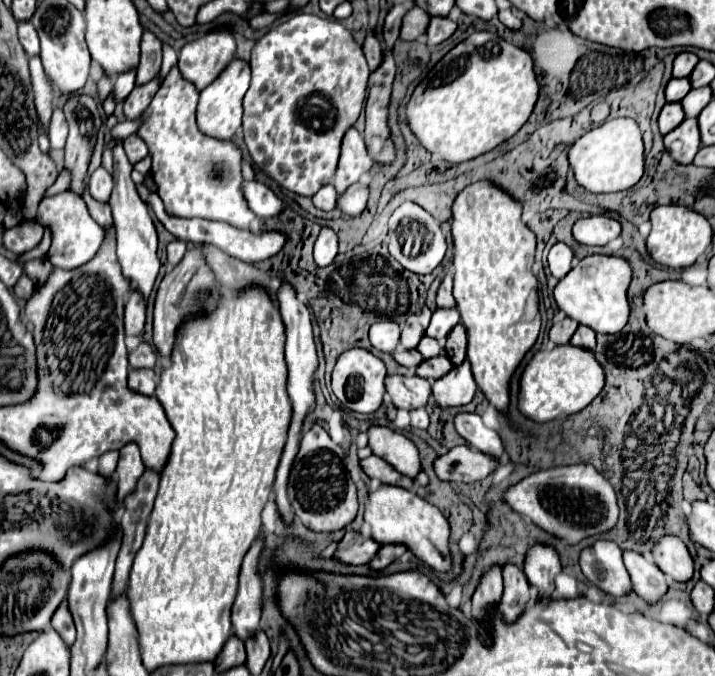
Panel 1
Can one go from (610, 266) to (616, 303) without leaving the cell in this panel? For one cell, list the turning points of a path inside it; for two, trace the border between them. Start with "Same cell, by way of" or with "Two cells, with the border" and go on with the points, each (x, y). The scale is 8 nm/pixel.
Same cell, by way of (601, 285)

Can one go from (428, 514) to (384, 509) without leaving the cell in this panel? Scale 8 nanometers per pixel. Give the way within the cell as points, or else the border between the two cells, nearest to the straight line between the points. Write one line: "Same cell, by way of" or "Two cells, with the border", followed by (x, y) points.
Same cell, by way of (421, 523)

